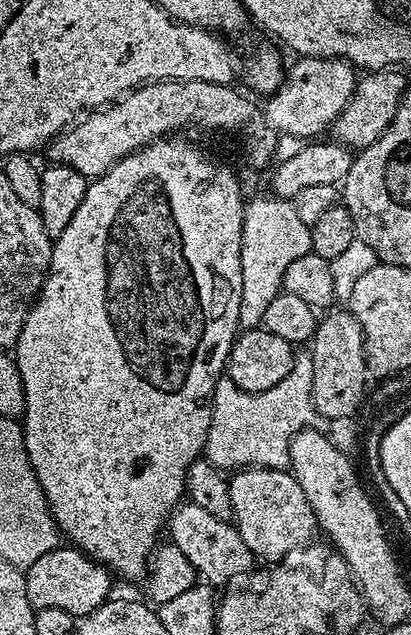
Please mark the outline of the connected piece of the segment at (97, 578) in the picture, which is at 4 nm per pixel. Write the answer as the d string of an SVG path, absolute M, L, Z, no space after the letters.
M57 547L52 549L46 555L42 555L42 559L34 559L34 563L23 570L23 574L26 579L26 599L30 599L33 609L58 607L60 610L66 611L74 619L85 617L90 611L102 607L102 603L109 600L111 593L108 592L112 589L113 581L109 570L105 569L103 565L96 564L92 558L85 557L75 547Z

